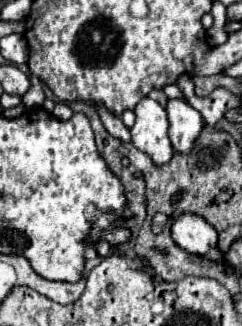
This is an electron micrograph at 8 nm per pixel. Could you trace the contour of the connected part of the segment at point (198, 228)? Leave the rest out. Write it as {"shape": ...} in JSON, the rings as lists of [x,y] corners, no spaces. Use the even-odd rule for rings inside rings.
{"shape":[[[181,213],[171,225],[175,243],[191,255],[205,255],[217,247],[217,231],[197,213]]]}

